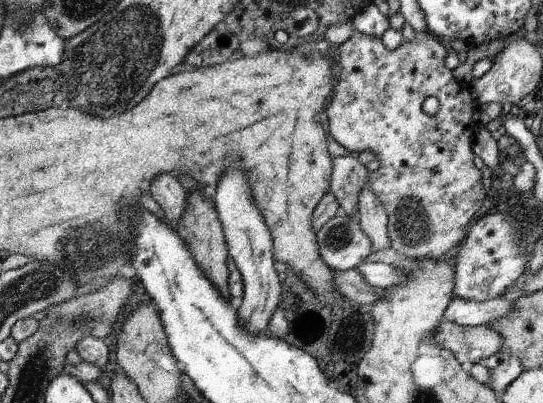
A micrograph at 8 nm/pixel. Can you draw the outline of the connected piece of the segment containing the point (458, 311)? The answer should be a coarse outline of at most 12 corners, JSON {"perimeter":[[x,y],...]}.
{"perimeter":[[503,296],[484,302],[454,297],[443,320],[475,326],[515,311]]}

